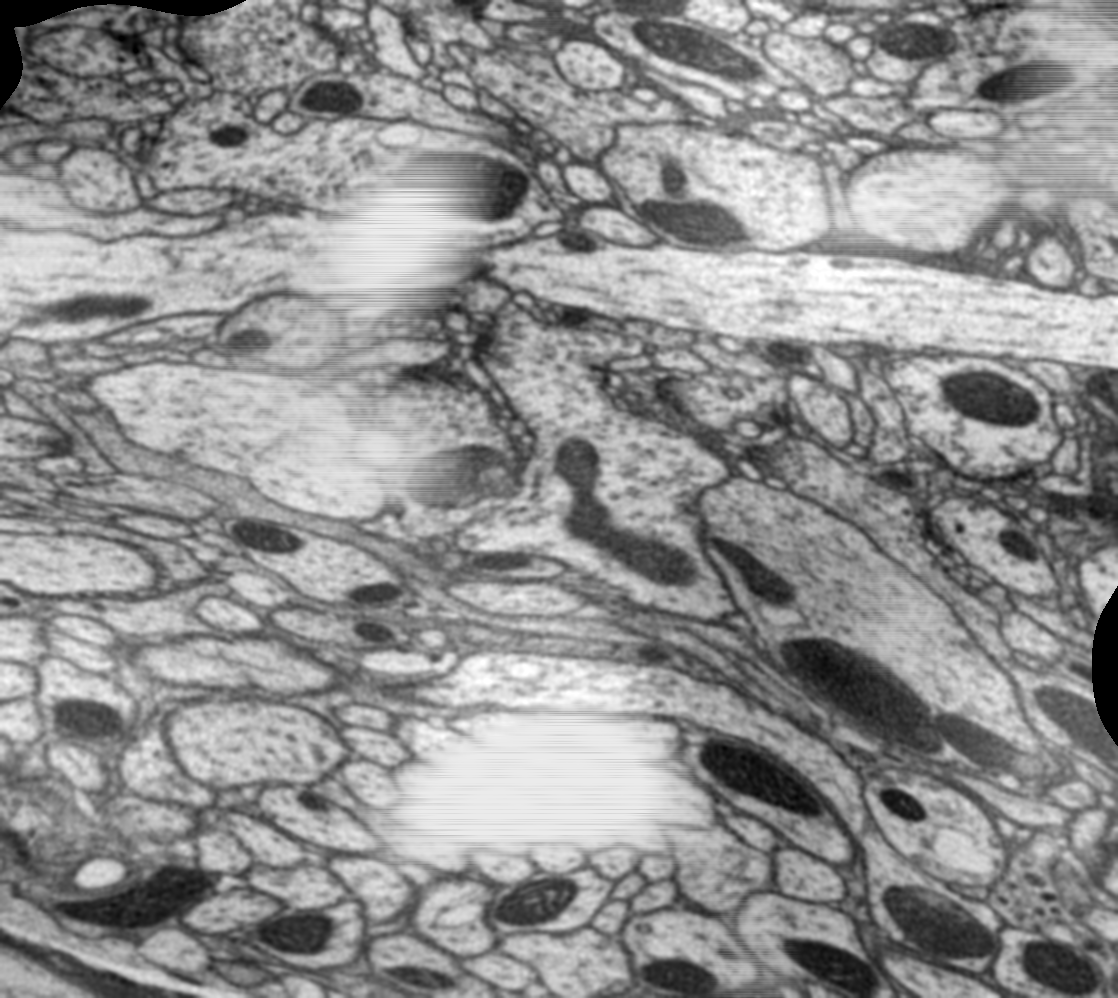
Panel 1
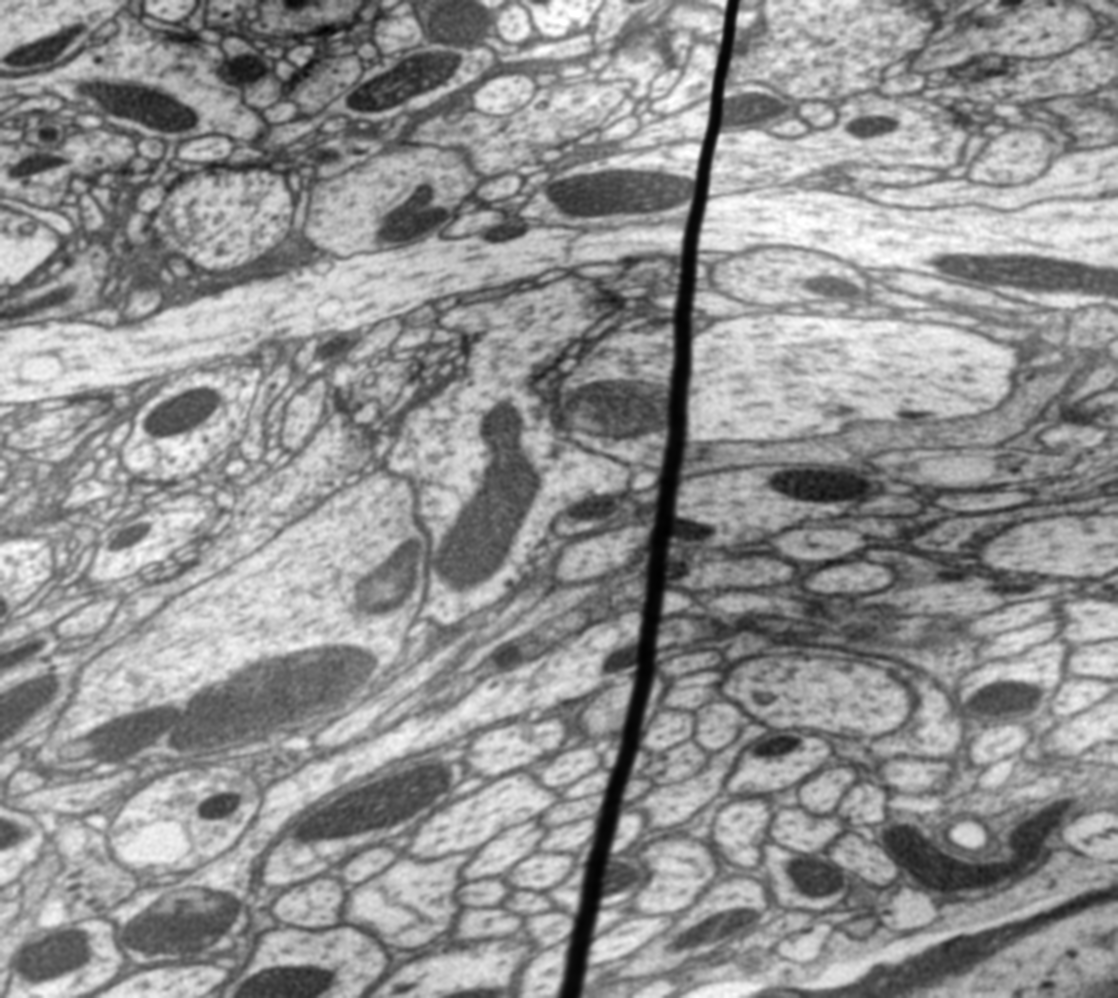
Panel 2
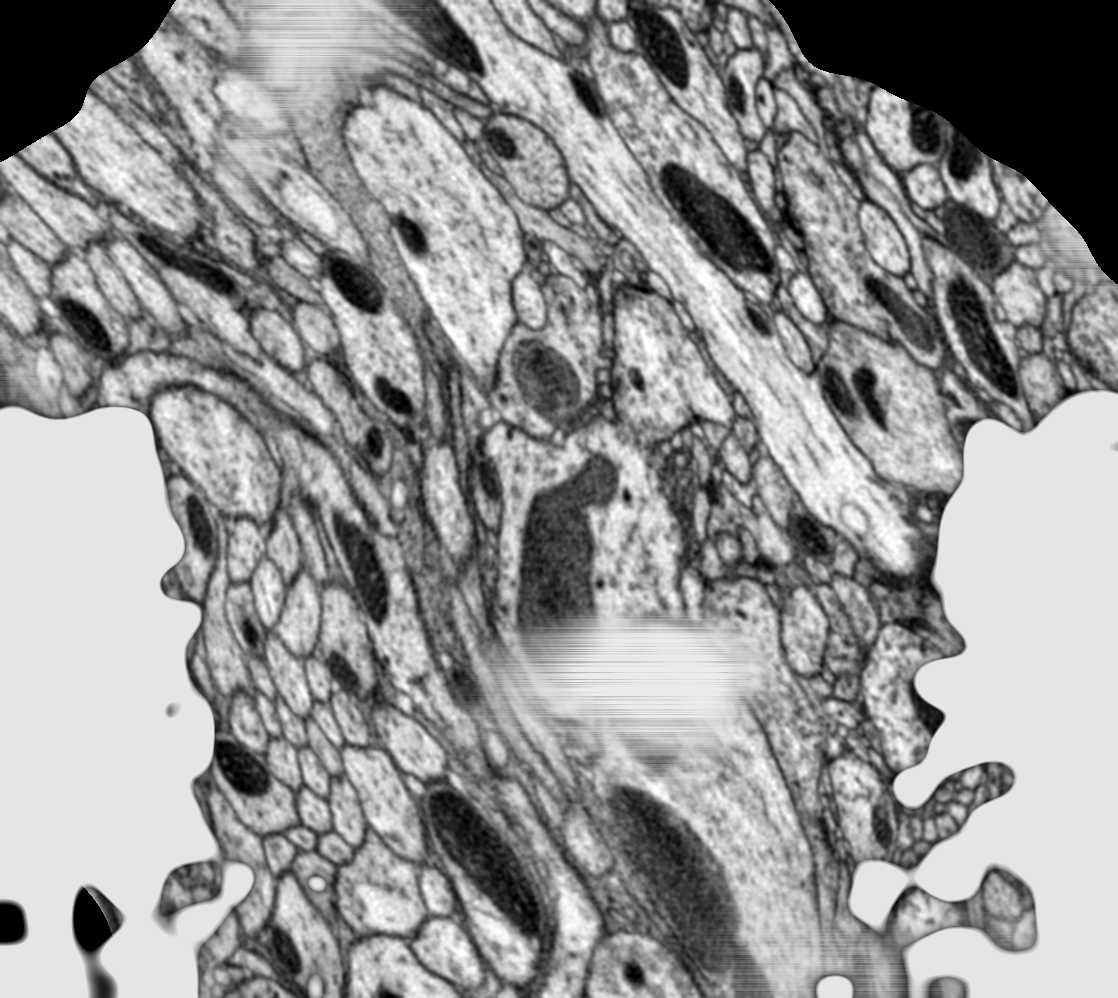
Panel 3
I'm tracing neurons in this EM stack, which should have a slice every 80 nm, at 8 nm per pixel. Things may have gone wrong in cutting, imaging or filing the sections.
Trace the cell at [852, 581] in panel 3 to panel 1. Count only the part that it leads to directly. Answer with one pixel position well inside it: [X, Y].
[890, 444]

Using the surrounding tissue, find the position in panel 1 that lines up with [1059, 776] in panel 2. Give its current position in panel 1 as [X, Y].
[22, 808]

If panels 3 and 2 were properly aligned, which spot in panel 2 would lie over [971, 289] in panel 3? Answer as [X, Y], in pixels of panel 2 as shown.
[429, 60]

